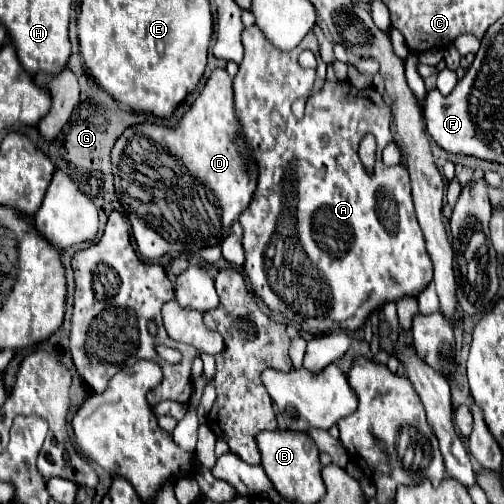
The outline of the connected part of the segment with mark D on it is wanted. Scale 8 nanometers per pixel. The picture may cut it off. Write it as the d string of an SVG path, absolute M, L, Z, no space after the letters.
M214 69L200 93L200 105L194 105L178 125L166 127L152 121L128 127L110 149L110 169L120 203L130 219L132 233L140 255L146 261L162 255L178 255L198 251L202 247L220 245L230 233L232 221L248 207L256 187L256 165L238 139L238 121L234 115L232 77L226 69Z

